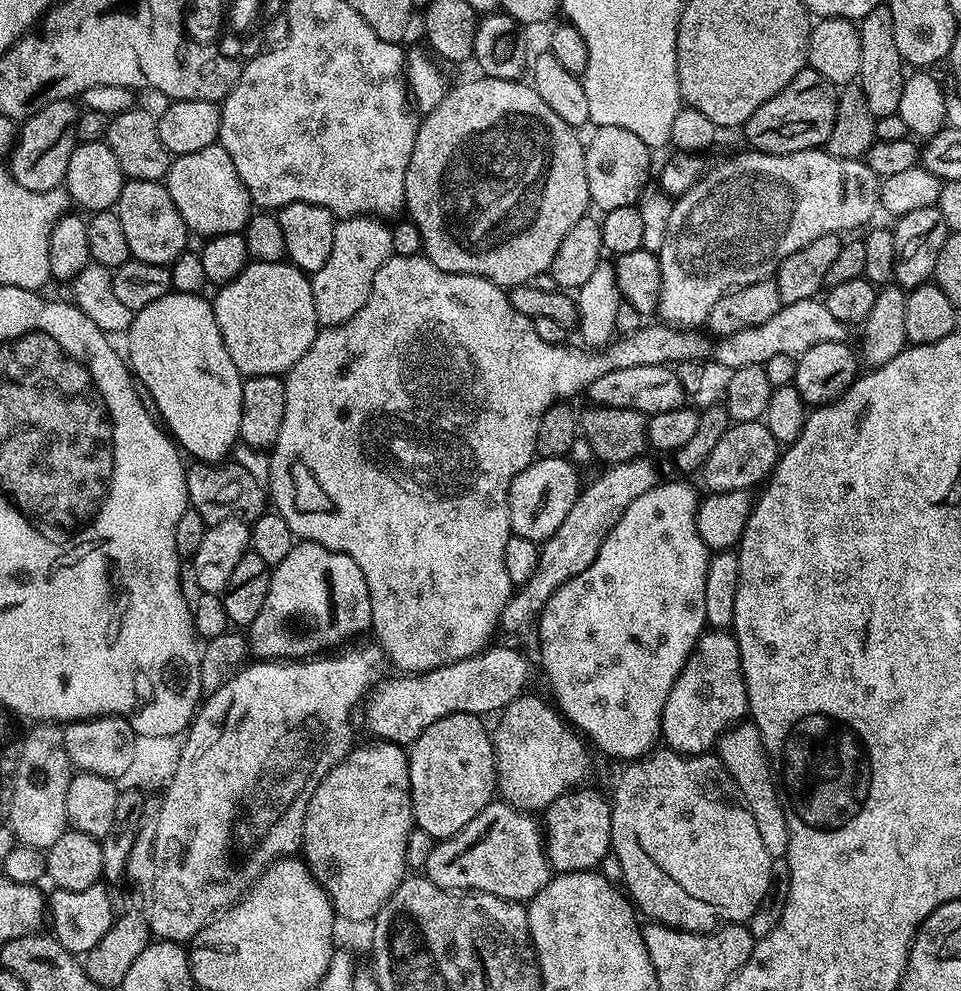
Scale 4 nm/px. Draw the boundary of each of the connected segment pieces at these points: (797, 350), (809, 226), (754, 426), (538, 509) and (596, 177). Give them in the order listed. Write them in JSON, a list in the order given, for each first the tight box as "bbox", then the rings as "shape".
[{"bbox":[716,299,846,370],"shape":[[[819,299],[799,300],[793,304],[784,304],[774,314],[774,318],[766,318],[766,322],[755,324],[752,328],[743,328],[730,335],[717,339],[716,360],[725,364],[728,370],[735,370],[751,364],[765,364],[774,354],[790,354],[799,357],[800,353],[810,350],[810,346],[818,346],[818,342],[844,340],[846,325],[838,322],[834,314]]]},{"bbox":[658,148,878,330],"shape":[[[820,148],[787,152],[781,156],[770,156],[767,152],[744,150],[741,156],[730,157],[729,160],[714,165],[709,172],[707,169],[688,192],[675,197],[672,213],[666,226],[666,238],[662,242],[658,253],[660,257],[659,319],[665,324],[679,326],[685,330],[707,325],[710,310],[714,310],[714,302],[718,302],[718,298],[722,298],[726,292],[731,292],[746,284],[773,279],[776,269],[779,268],[787,256],[794,254],[794,250],[802,250],[802,246],[814,242],[814,238],[845,234],[844,232],[850,231],[851,228],[862,227],[861,229],[863,229],[869,223],[867,220],[875,212],[878,212],[878,178],[868,169],[868,165],[863,159],[847,160],[846,158],[838,158],[829,154],[827,150],[821,150]]]},{"bbox":[702,420,781,494],"shape":[[[760,420],[729,423],[722,438],[718,438],[718,446],[714,446],[714,450],[710,450],[710,454],[704,459],[702,465],[707,491],[715,494],[734,490],[747,492],[755,489],[755,484],[763,485],[771,477],[776,461],[780,459],[781,455],[781,445],[776,443],[774,434],[770,434],[768,427]]]},{"bbox":[508,456,582,542],"shape":[[[558,456],[537,458],[530,466],[526,466],[526,470],[522,470],[522,474],[514,478],[508,491],[513,536],[543,542],[552,537],[558,526],[562,526],[566,514],[570,514],[570,506],[574,506],[582,491],[582,483],[580,484],[575,470],[567,464],[568,462]]]},{"bbox":[584,126,652,212],"shape":[[[598,126],[592,131],[584,149],[589,201],[602,212],[636,204],[650,180],[652,150],[636,134],[622,127]]]}]

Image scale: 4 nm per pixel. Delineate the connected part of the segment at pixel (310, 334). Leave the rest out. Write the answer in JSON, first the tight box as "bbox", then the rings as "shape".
{"bbox":[211,262,318,378],"shape":[[[252,262],[211,301],[226,350],[248,378],[287,373],[310,350],[318,325],[311,279],[291,262]]]}

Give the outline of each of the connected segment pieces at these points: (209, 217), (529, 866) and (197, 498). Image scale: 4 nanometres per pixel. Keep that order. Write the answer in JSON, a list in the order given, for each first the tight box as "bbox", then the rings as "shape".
[{"bbox":[166,142,254,238],"shape":[[[218,142],[206,146],[206,150],[194,150],[194,154],[175,157],[168,167],[166,187],[189,233],[196,235],[197,232],[200,238],[243,233],[248,217],[254,212],[252,200],[242,178],[238,178],[238,170],[234,170],[230,154],[226,154]]]},{"bbox":[422,802,550,902],"shape":[[[493,802],[487,804],[469,824],[458,834],[436,842],[430,850],[429,857],[422,869],[440,888],[449,890],[467,890],[470,892],[489,892],[498,898],[506,898],[517,902],[530,902],[548,884],[550,869],[548,857],[544,854],[542,832],[531,815],[519,812],[511,804]]]},{"bbox":[187,462,266,525],"shape":[[[196,462],[187,469],[188,503],[209,525],[223,520],[251,522],[266,511],[266,488],[245,465],[235,462]]]}]

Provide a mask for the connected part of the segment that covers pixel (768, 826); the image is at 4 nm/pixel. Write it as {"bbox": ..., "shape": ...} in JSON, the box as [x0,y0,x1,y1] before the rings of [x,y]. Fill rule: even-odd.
{"bbox":[718,722,787,858],"shape":[[[740,722],[729,727],[718,741],[718,755],[724,764],[725,773],[730,777],[731,783],[739,788],[739,795],[757,822],[758,833],[762,836],[766,854],[773,858],[787,857],[786,814],[780,805],[778,784],[756,725],[751,722]]]}

